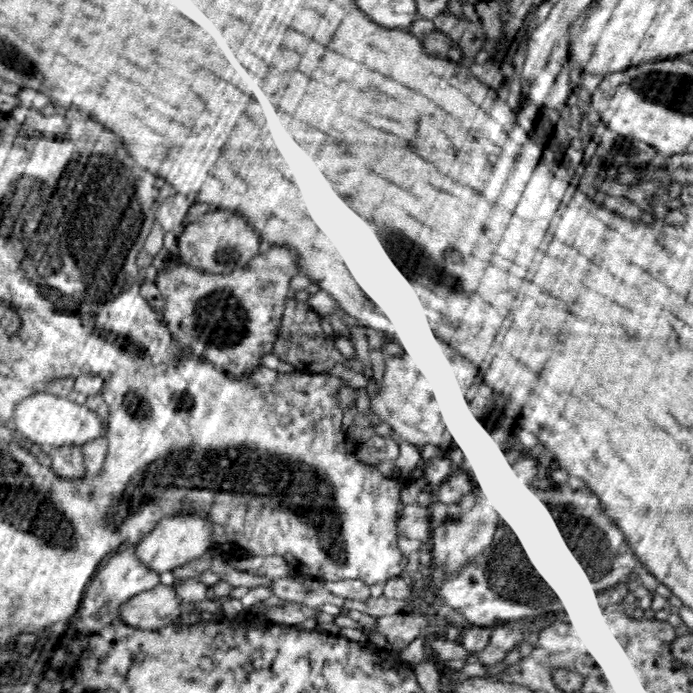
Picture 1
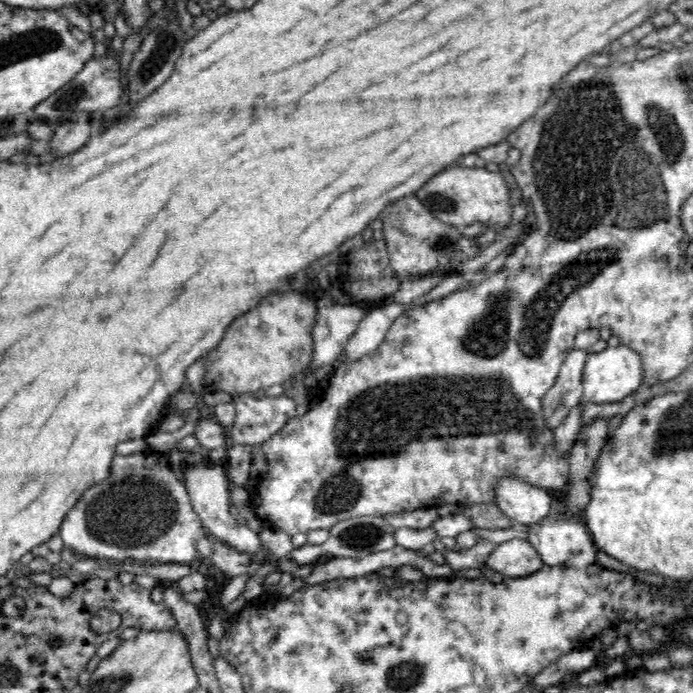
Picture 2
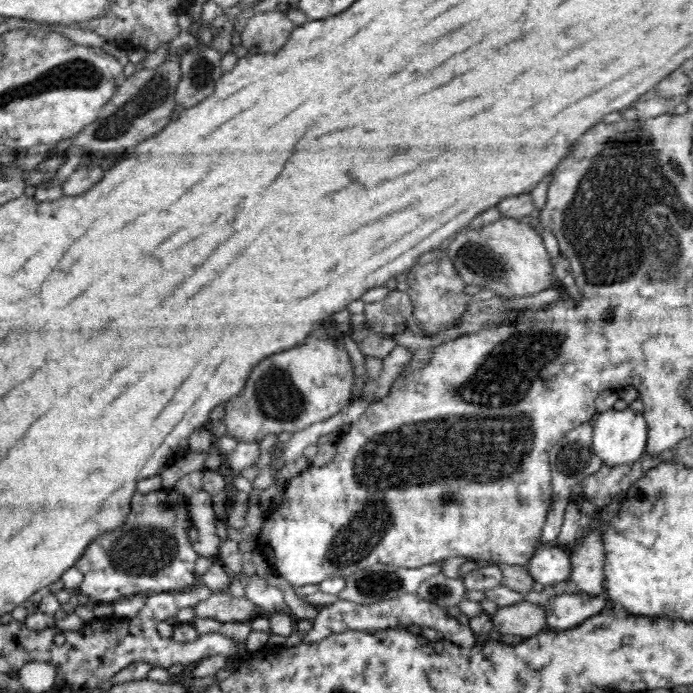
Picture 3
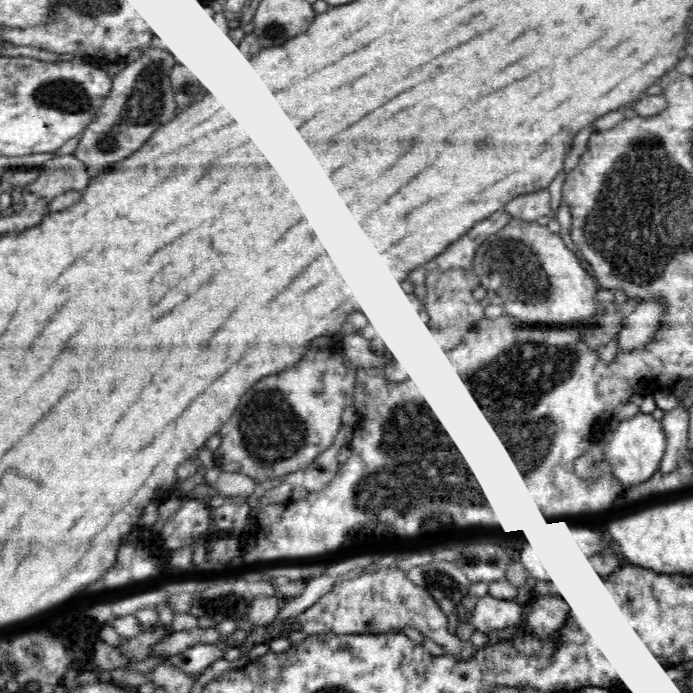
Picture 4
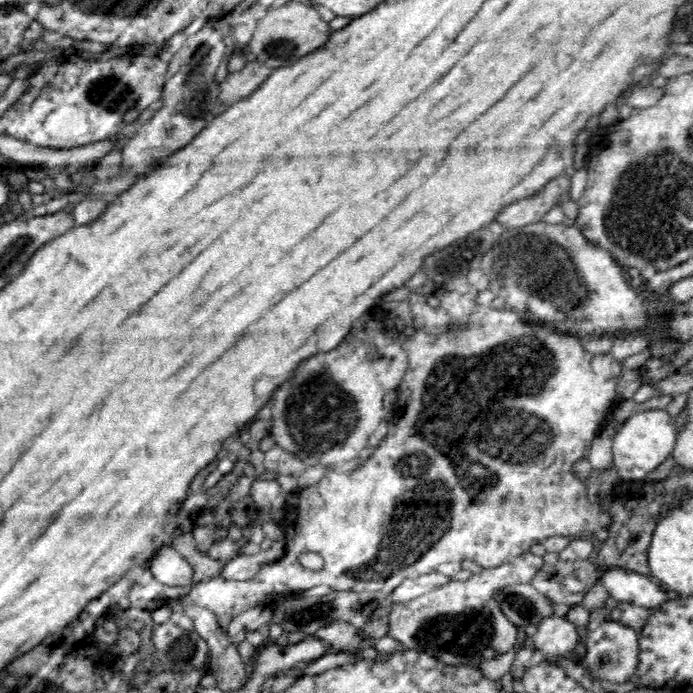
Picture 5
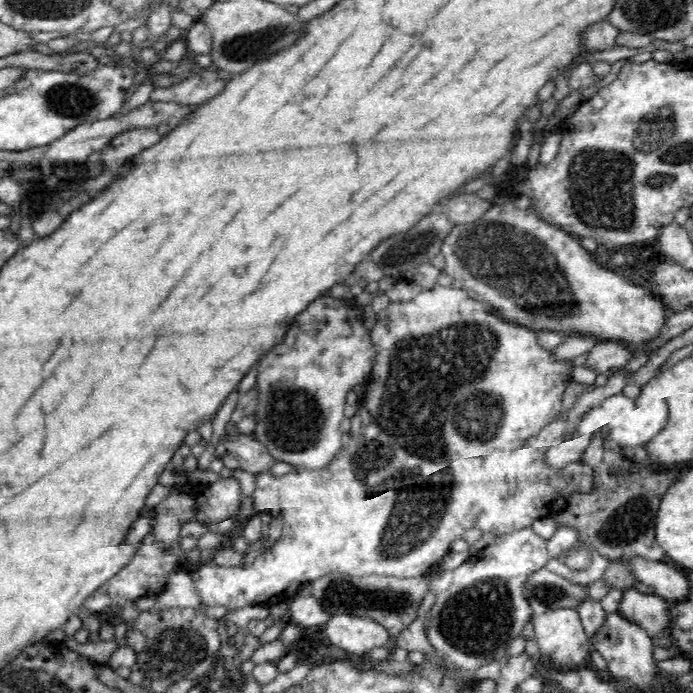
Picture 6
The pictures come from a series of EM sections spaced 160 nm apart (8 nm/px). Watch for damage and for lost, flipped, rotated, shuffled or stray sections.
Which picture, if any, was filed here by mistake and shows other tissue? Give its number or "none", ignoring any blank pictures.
none

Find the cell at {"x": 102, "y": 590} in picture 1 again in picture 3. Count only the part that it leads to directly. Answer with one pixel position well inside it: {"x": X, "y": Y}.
{"x": 563, "y": 612}

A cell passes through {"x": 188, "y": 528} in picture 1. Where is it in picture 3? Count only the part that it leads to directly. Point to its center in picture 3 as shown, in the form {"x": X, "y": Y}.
{"x": 550, "y": 565}

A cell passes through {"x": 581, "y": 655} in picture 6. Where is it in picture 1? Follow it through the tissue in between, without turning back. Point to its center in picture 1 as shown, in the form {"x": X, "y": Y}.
{"x": 157, "y": 608}

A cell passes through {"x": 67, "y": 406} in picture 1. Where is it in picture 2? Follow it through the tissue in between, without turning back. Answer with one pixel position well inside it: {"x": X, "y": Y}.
{"x": 609, "y": 376}

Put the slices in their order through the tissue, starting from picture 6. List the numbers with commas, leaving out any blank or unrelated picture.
6, 5, 4, 3, 2, 1

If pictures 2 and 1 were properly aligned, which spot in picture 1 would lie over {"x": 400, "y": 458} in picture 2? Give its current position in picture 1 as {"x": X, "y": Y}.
{"x": 270, "y": 512}

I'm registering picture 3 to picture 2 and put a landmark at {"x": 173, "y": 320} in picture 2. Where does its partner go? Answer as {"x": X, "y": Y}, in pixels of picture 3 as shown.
{"x": 193, "y": 359}

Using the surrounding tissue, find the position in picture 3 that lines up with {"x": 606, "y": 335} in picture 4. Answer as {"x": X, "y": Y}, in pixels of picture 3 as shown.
{"x": 585, "y": 330}

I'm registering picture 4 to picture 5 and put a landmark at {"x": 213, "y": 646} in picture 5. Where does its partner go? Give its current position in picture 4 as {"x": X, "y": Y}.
{"x": 144, "y": 634}

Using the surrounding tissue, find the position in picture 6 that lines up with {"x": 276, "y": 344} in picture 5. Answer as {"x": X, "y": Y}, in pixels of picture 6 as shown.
{"x": 241, "y": 340}

